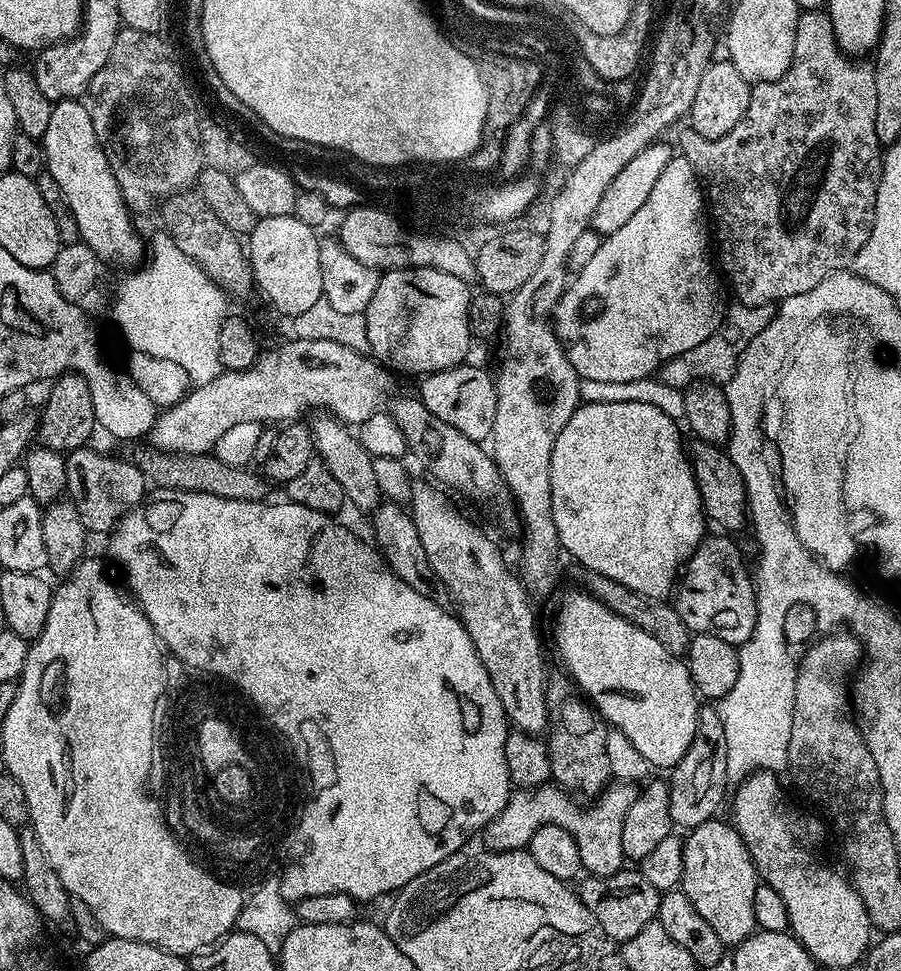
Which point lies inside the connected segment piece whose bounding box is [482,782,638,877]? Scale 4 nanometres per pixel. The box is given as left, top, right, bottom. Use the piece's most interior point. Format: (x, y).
(598, 830)

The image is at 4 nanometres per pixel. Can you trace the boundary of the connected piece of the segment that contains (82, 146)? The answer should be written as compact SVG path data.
M79 99L57 100L53 103L50 126L46 126L46 134L42 138L47 175L52 175L53 182L60 187L60 192L76 219L79 239L90 246L90 250L94 250L101 262L105 265L139 265L146 256L145 241L144 244L140 241L140 236L132 225L133 213L124 205L120 187L110 170L110 162L106 162L98 134L94 134L92 113L80 103Z

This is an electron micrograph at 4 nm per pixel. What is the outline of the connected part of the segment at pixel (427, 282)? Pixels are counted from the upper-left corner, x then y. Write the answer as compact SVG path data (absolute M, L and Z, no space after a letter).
M393 268L385 271L378 282L378 290L374 290L374 298L370 298L370 306L363 313L366 322L366 333L369 335L371 355L389 370L401 368L404 372L420 372L419 374L441 372L447 368L454 368L458 364L465 363L469 359L468 351L471 350L472 344L474 345L474 337L468 325L468 303L472 301L473 293L468 292L468 287L469 285L465 281L454 278L454 274L442 274L442 270L434 270L433 268Z

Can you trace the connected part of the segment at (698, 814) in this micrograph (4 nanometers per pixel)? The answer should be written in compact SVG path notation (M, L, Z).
M704 706L701 707L700 713L698 714L698 722L696 723L696 729L694 730L694 742L690 742L690 750L686 750L686 754L682 754L680 761L676 763L676 767L671 769L670 779L668 780L668 789L670 790L670 818L672 819L673 825L679 826L680 824L684 827L684 830L691 830L699 826L702 822L713 819L717 815L716 807L720 803L725 803L726 792L724 796L724 790L728 787L729 789L730 781L727 778L727 768L726 768L726 741L725 741L725 727L722 726L722 720L719 717L719 710L716 706Z

